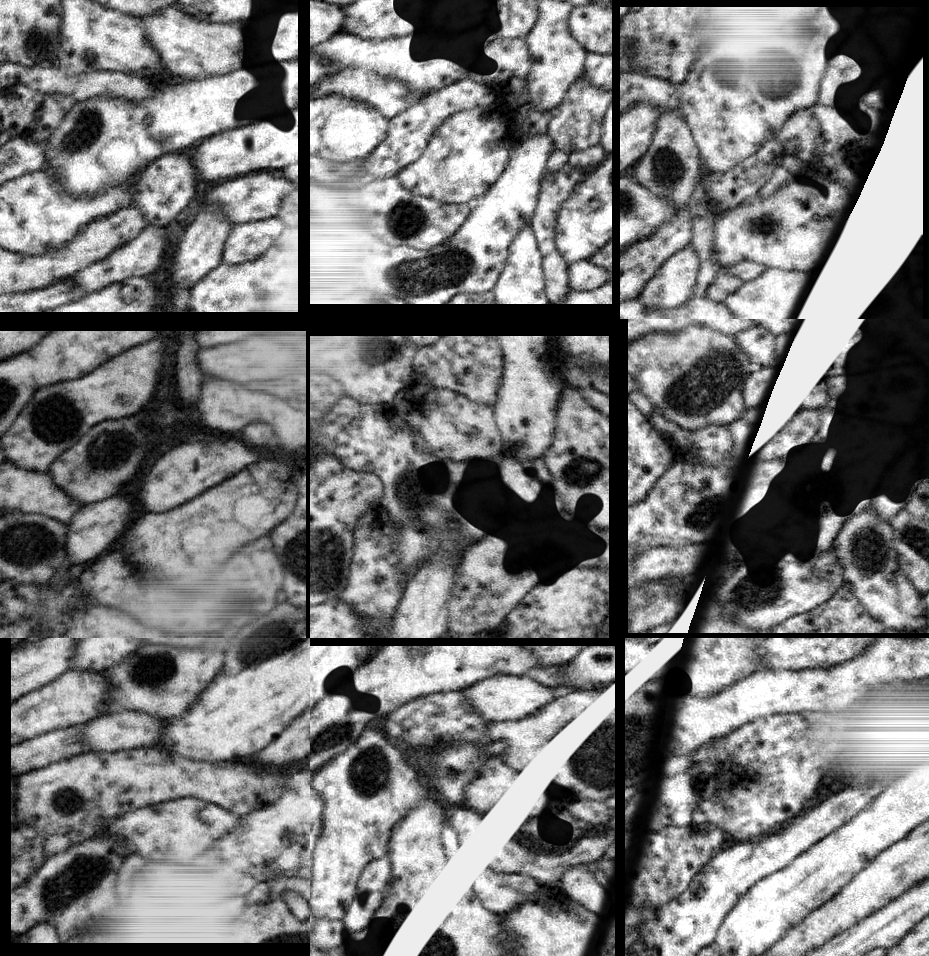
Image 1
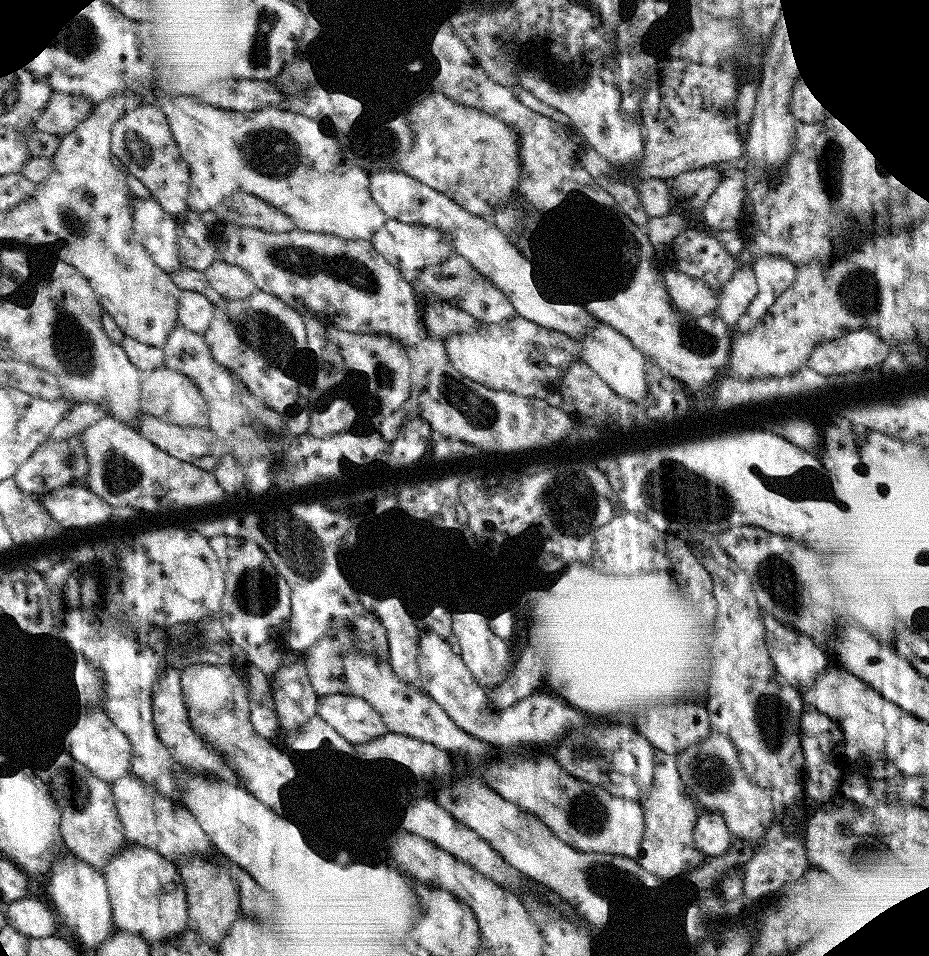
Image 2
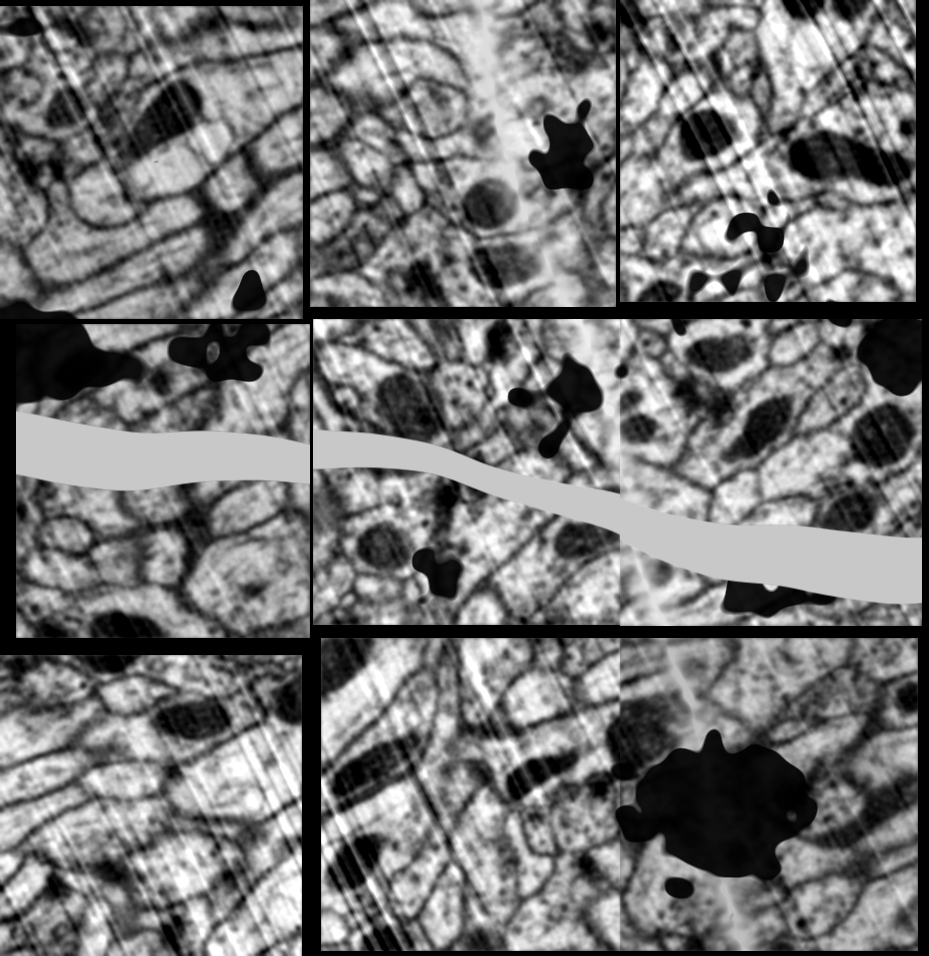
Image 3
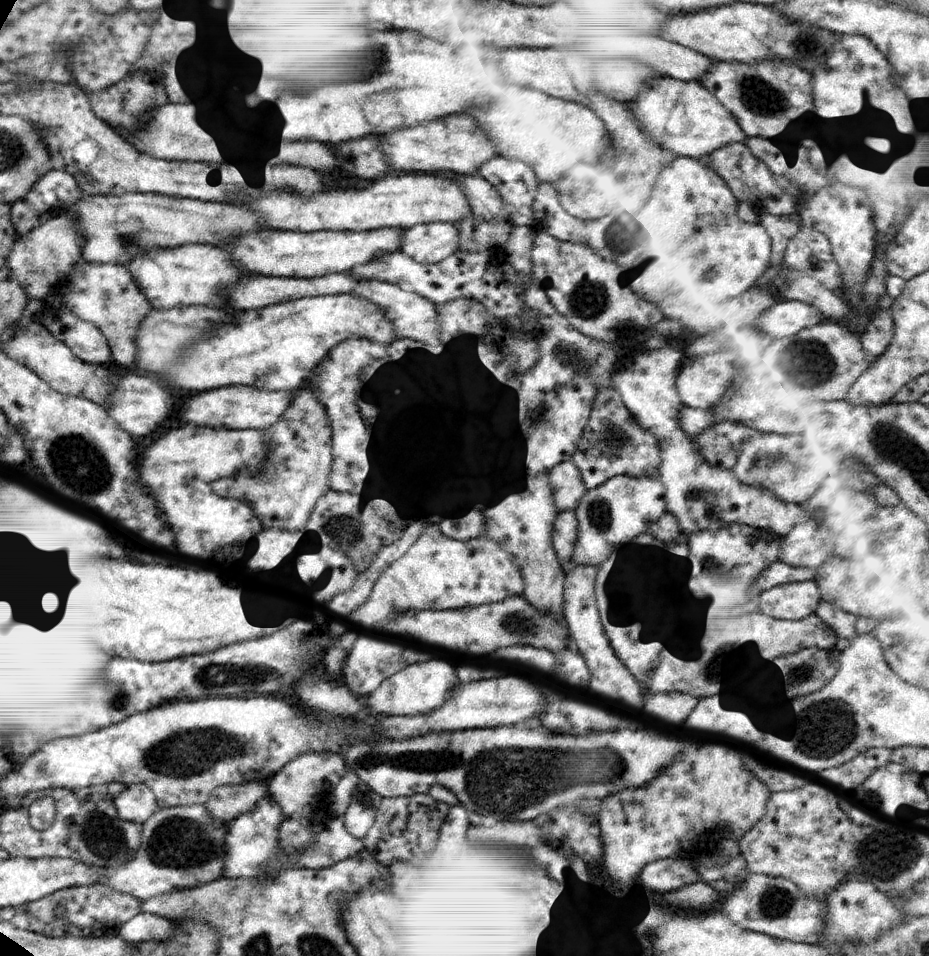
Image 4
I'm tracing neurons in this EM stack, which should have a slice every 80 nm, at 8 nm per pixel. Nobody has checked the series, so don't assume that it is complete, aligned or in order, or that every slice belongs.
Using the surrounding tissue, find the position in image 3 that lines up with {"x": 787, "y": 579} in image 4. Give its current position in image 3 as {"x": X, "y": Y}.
{"x": 777, "y": 329}

